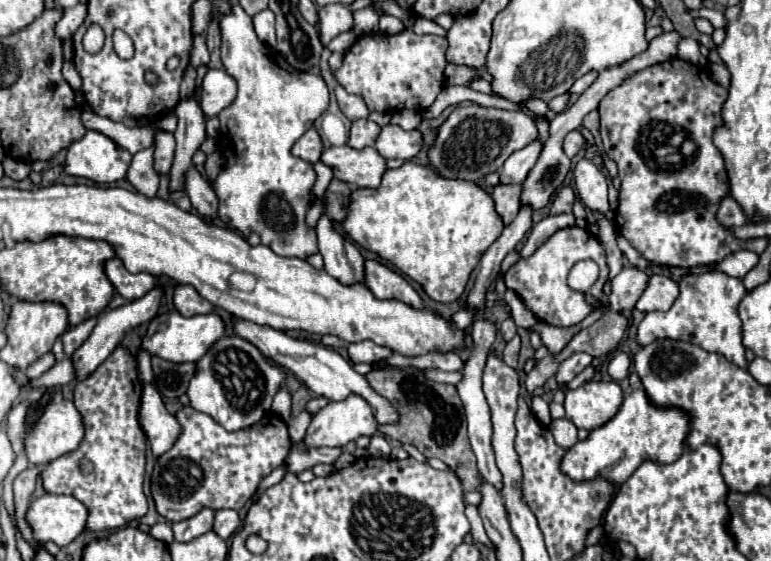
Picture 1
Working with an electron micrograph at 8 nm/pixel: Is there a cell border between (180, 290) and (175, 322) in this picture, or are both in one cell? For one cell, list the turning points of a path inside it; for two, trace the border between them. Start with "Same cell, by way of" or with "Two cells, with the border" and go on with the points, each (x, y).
Two cells, with the border (175, 310), (177, 310), (179, 313), (181, 313), (181, 315), (184, 315), (185, 317), (193, 317), (193, 315), (206, 315), (213, 312)

